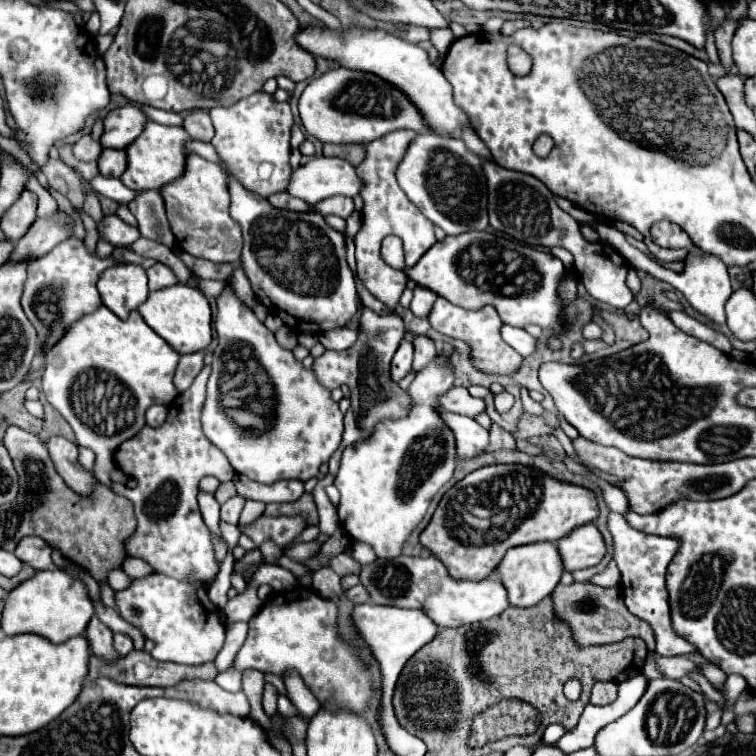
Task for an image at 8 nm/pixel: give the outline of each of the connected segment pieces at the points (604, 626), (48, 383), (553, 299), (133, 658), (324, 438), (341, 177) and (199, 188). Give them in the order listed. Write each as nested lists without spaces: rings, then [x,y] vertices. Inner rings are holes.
[[[573,582],[571,586],[559,584],[551,596],[555,602],[555,614],[573,628],[575,642],[579,646],[597,646],[617,642],[627,636],[637,636],[645,640],[649,650],[655,650],[655,636],[651,626],[647,622],[641,622],[641,618],[635,618],[627,610],[621,588],[601,588],[591,582]]]
[[[101,306],[99,310],[83,316],[79,322],[71,324],[59,340],[59,344],[47,354],[47,366],[43,374],[43,394],[47,402],[61,412],[61,416],[71,424],[77,444],[85,446],[95,452],[95,478],[105,484],[111,485],[109,472],[115,466],[111,452],[125,440],[133,438],[143,426],[143,414],[153,404],[169,404],[177,390],[173,386],[173,374],[179,362],[179,354],[161,338],[157,336],[141,318],[139,312],[131,312],[127,320],[119,320],[109,308]]]
[[[467,232],[459,236],[445,236],[445,240],[435,242],[413,268],[405,266],[403,244],[395,235],[383,239],[380,253],[385,263],[396,269],[404,269],[407,278],[423,288],[433,290],[437,296],[447,298],[455,306],[461,306],[465,310],[481,310],[483,306],[491,304],[495,306],[495,310],[499,310],[499,316],[505,324],[519,328],[523,328],[525,324],[537,324],[551,330],[561,328],[563,306],[559,304],[557,286],[563,278],[565,268],[563,262],[557,260],[551,252],[541,252],[517,240],[499,238],[489,232]],[[471,242],[479,246],[479,264],[475,260],[475,264],[469,264],[467,272],[461,272],[459,254],[467,250]]]
[[[133,650],[131,654],[127,654],[125,658],[115,662],[115,668],[105,668],[107,664],[103,664],[103,660],[99,660],[97,656],[91,656],[89,660],[89,680],[95,682],[97,678],[105,676],[111,678],[119,684],[131,684],[131,686],[175,686],[181,680],[191,680],[191,678],[201,678],[201,680],[215,680],[217,670],[213,662],[207,662],[203,666],[185,666],[185,664],[173,664],[173,662],[159,662],[153,660],[147,652],[137,652]]]
[[[227,286],[219,296],[217,296],[217,316],[215,316],[215,330],[217,330],[217,348],[213,352],[213,372],[207,382],[207,398],[201,410],[201,424],[203,424],[203,434],[211,444],[215,444],[223,454],[227,454],[227,460],[231,462],[233,470],[237,474],[243,474],[255,482],[261,484],[273,484],[277,480],[301,480],[307,482],[309,478],[319,474],[319,466],[331,458],[331,454],[337,450],[343,434],[343,414],[339,410],[339,404],[331,400],[331,392],[321,386],[315,378],[315,372],[311,368],[303,368],[299,360],[291,354],[291,350],[285,350],[277,344],[275,336],[271,330],[265,328],[265,324],[253,314],[251,308],[247,308],[243,302],[235,298],[231,288]],[[237,366],[245,366],[247,382],[271,382],[273,394],[275,394],[275,408],[271,412],[269,424],[261,432],[251,432],[251,430],[241,430],[225,412],[219,402],[221,398],[221,378],[227,374],[227,378],[235,376]]]
[[[313,156],[305,166],[299,166],[289,182],[287,192],[315,206],[331,196],[357,196],[363,180],[357,176],[355,166],[341,158]]]
[[[189,154],[183,178],[163,186],[161,194],[167,206],[167,218],[171,222],[171,230],[181,250],[215,264],[239,260],[243,238],[239,224],[229,216],[227,174],[219,164],[207,162],[197,154]]]

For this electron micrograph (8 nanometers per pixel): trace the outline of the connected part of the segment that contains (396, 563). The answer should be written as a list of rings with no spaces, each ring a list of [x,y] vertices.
[[[397,556],[391,560],[379,558],[377,562],[363,566],[361,582],[369,590],[375,604],[417,608],[423,610],[437,626],[465,626],[499,616],[509,608],[507,590],[497,578],[485,578],[481,582],[453,580],[437,556]]]

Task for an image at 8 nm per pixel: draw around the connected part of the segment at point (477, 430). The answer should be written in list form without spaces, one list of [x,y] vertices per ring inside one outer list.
[[[441,410],[441,418],[455,432],[457,454],[459,456],[471,458],[471,456],[477,456],[477,454],[485,452],[489,434],[473,418],[467,418],[467,416],[461,416],[461,414],[453,414],[453,412],[447,412],[447,410]]]

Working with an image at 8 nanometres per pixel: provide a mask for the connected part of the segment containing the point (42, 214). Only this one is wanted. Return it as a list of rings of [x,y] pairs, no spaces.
[[[31,178],[29,184],[27,184],[27,188],[39,196],[39,208],[37,208],[37,216],[39,216],[39,218],[47,218],[47,214],[55,214],[57,202],[55,202],[55,198],[37,182],[37,178]]]

